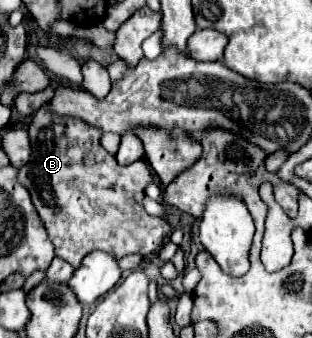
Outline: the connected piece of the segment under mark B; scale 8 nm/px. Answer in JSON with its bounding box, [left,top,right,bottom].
[18,105,172,269]

